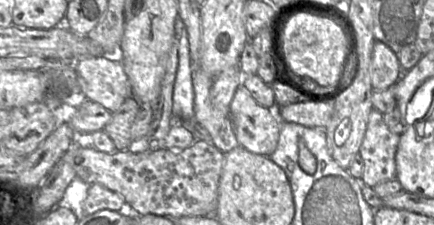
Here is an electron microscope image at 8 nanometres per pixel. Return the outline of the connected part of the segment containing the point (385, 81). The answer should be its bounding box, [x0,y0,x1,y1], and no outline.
[371,40,405,91]

